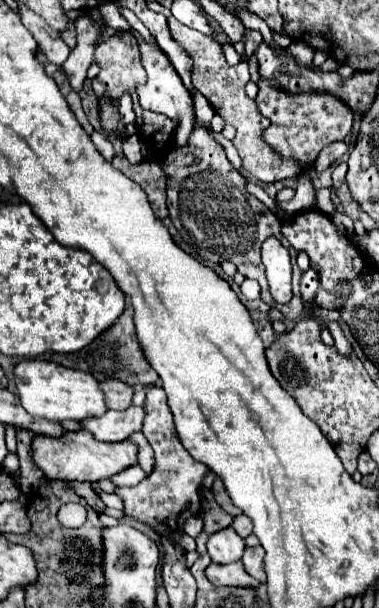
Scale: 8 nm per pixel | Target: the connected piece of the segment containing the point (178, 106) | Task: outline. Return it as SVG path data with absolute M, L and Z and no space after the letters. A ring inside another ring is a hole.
M140 41L140 53L142 53L142 65L148 73L148 81L144 85L136 87L136 93L140 97L140 105L144 109L156 111L156 113L164 113L166 117L170 117L172 121L176 121L176 129L174 129L174 147L184 147L192 127L196 123L194 117L194 107L192 107L192 97L188 93L188 89L184 89L184 83L180 81L180 75L176 73L176 69L172 69L172 63L168 61L168 57L156 47L150 45L146 41Z

